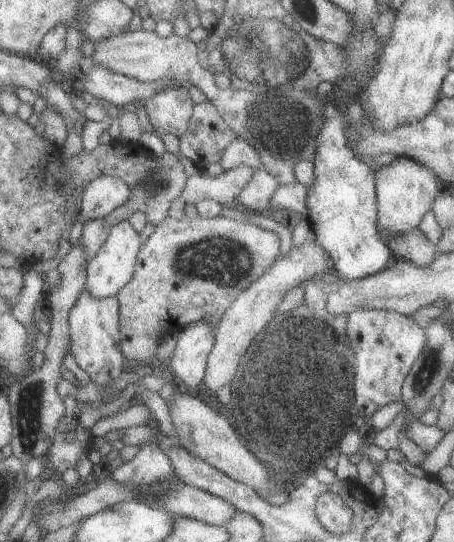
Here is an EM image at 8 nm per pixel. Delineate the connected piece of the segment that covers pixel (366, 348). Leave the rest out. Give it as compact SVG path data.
M383 309L354 310L347 317L346 333L354 352L355 409L368 419L386 404L401 401L405 377L426 347L426 334L410 316Z

